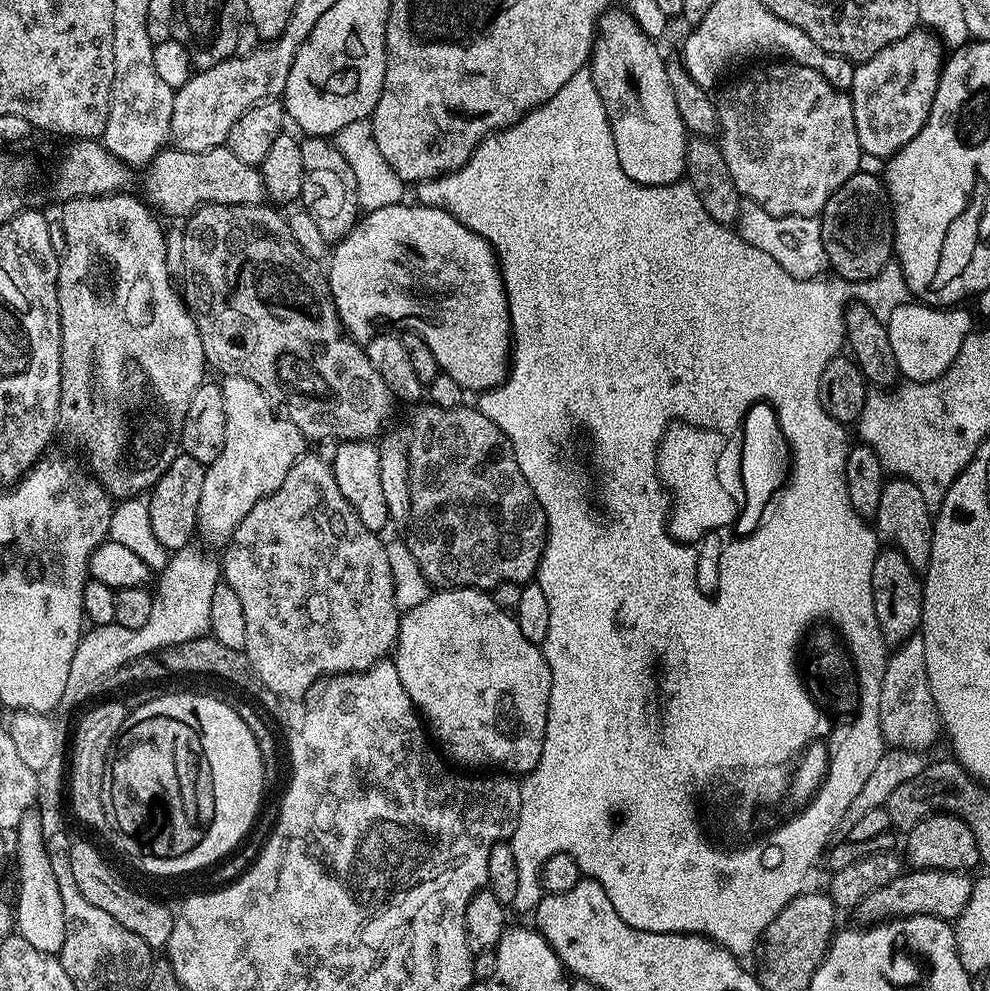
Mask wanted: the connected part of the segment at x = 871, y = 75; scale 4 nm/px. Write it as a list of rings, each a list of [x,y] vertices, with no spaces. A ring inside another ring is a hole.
[[[917,30],[906,34],[906,38],[898,38],[898,42],[890,42],[874,58],[856,64],[850,95],[854,130],[865,157],[892,156],[922,130],[932,109],[945,59],[945,45],[931,31]]]

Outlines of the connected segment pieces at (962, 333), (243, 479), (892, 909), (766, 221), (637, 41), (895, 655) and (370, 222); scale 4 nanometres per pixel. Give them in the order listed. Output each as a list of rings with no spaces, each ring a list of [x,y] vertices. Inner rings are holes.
[[[909,302],[899,304],[897,308],[886,317],[890,347],[894,350],[894,358],[900,367],[901,377],[908,382],[921,380],[936,380],[954,362],[962,342],[973,331],[972,316],[962,306],[929,306],[924,302]]]
[[[226,376],[219,385],[222,402],[226,402],[226,446],[222,446],[222,454],[205,467],[196,527],[201,537],[204,535],[210,543],[223,546],[257,502],[274,494],[274,490],[286,482],[290,466],[305,455],[306,441],[298,426],[278,414],[272,401],[254,382],[241,376]]]
[[[929,868],[904,870],[899,876],[886,882],[886,886],[878,886],[874,894],[866,894],[866,898],[862,898],[862,902],[856,905],[854,915],[864,926],[906,916],[933,916],[954,922],[962,914],[966,902],[970,902],[973,883],[973,877],[966,872]]]
[[[741,199],[738,217],[740,237],[758,250],[766,250],[786,274],[799,280],[815,280],[825,275],[828,268],[826,250],[822,246],[822,230],[815,216],[775,216],[766,214],[753,200]]]
[[[609,10],[600,17],[596,40],[592,44],[590,67],[592,81],[606,106],[610,130],[614,134],[614,146],[618,150],[618,162],[635,184],[662,186],[677,183],[685,175],[687,146],[690,139],[682,118],[678,114],[678,102],[674,102],[674,90],[670,90],[670,78],[666,78],[665,57],[656,49],[657,41],[647,36],[627,10]]]
[[[919,634],[895,645],[888,657],[886,674],[882,674],[880,725],[885,745],[893,748],[924,752],[936,739],[941,739],[940,715],[934,706],[934,694],[930,694],[926,678],[926,646],[924,637]]]
[[[401,202],[394,206],[382,206],[382,210],[374,210],[361,215],[356,221],[356,225],[347,232],[342,239],[335,241],[333,250],[330,252],[330,259],[326,264],[326,275],[328,278],[328,288],[332,291],[332,300],[336,304],[336,312],[340,316],[340,323],[343,324],[345,332],[351,339],[357,342],[367,342],[377,335],[376,324],[384,324],[389,320],[392,324],[405,324],[405,329],[417,332],[430,346],[434,358],[438,362],[440,371],[446,373],[458,386],[462,386],[469,393],[479,394],[487,392],[490,388],[496,388],[503,384],[510,367],[510,353],[512,350],[512,327],[508,317],[508,295],[504,289],[504,279],[500,277],[500,261],[496,258],[496,253],[489,246],[487,240],[474,230],[470,230],[465,224],[458,221],[448,213],[445,208],[431,208],[429,204],[419,202]]]

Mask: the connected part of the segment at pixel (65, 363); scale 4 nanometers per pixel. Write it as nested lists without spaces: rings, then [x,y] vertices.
[[[113,194],[111,196],[78,196],[75,200],[63,201],[58,222],[65,235],[65,250],[59,257],[58,270],[58,310],[60,311],[60,369],[62,370],[62,386],[60,387],[59,427],[64,427],[68,436],[76,440],[84,440],[88,447],[88,456],[92,459],[91,475],[99,480],[101,486],[108,491],[109,496],[117,501],[128,500],[147,493],[156,485],[158,478],[166,474],[166,466],[174,462],[180,452],[180,435],[182,422],[186,420],[186,410],[190,410],[190,398],[194,398],[194,390],[205,383],[204,350],[202,338],[198,334],[198,326],[194,322],[184,297],[172,285],[173,273],[167,266],[167,246],[165,235],[159,224],[152,218],[149,205],[143,199],[129,194]]]

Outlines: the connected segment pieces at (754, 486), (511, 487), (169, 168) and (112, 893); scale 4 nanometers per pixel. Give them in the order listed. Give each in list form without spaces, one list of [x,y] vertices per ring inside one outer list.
[[[767,402],[750,405],[740,422],[740,433],[740,486],[744,490],[744,499],[734,532],[737,536],[751,536],[774,490],[781,488],[788,479],[788,470],[792,467],[792,452],[788,449],[788,439],[778,422],[776,411]]]
[[[431,402],[421,403],[420,406],[421,408],[412,416],[412,433],[406,436],[408,481],[410,482],[410,514],[406,525],[406,531],[408,531],[406,543],[410,554],[414,554],[414,562],[418,562],[418,570],[422,570],[422,574],[426,574],[429,585],[440,590],[445,588],[491,590],[500,584],[523,586],[529,583],[535,577],[536,568],[540,564],[540,555],[544,552],[544,537],[546,535],[544,511],[536,503],[536,495],[532,493],[532,487],[526,482],[508,440],[498,430],[498,426],[494,426],[494,422],[490,422],[490,418],[486,418],[480,413],[479,407],[440,408]]]
[[[168,146],[156,156],[147,172],[147,199],[153,205],[156,203],[162,211],[179,218],[187,217],[202,204],[254,206],[266,200],[264,179],[259,167],[241,162],[226,146],[201,152],[183,152]]]
[[[78,838],[72,840],[70,871],[74,873],[74,883],[77,884],[78,890],[82,890],[82,898],[86,898],[86,902],[98,906],[98,910],[106,910],[106,914],[110,914],[110,918],[114,918],[117,922],[122,922],[126,930],[134,930],[134,934],[138,934],[138,938],[142,938],[146,946],[150,946],[153,950],[167,949],[168,939],[176,921],[173,909],[168,909],[160,900],[151,900],[150,897],[127,888],[112,873],[112,868],[104,861],[103,854],[90,841]]]

